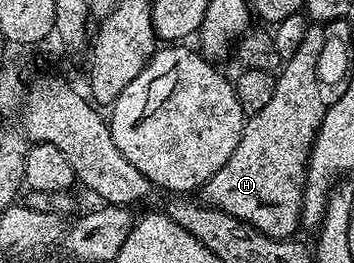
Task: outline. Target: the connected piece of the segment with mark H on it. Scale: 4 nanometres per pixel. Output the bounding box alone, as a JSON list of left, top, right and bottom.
[200,24,327,239]

